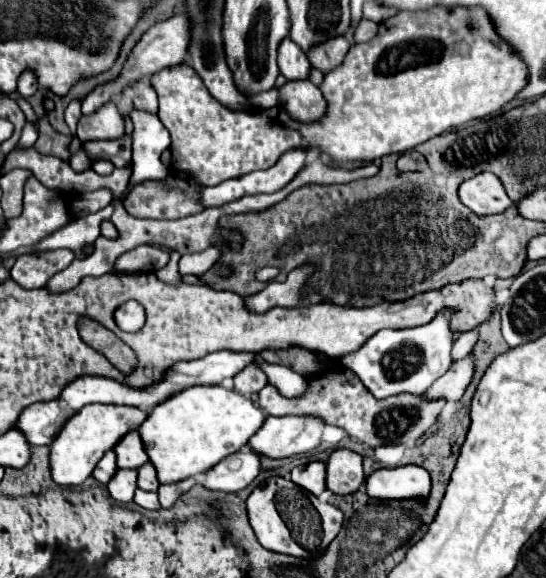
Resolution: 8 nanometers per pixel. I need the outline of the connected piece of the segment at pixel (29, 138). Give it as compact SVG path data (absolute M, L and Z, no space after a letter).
M27 122L22 134L21 138L16 146L16 148L30 148L33 147L37 138L38 138L38 130L34 126L34 124Z

